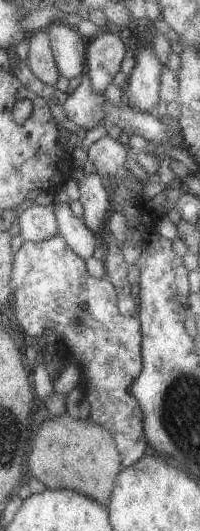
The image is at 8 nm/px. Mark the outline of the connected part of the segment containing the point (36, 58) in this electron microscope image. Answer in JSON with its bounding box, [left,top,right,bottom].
[26,29,60,87]

